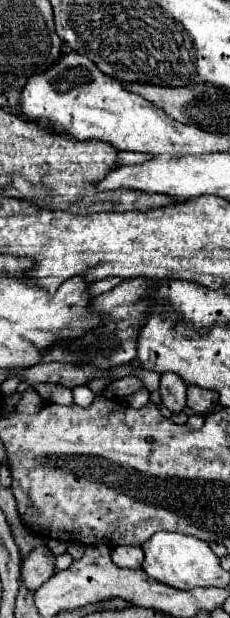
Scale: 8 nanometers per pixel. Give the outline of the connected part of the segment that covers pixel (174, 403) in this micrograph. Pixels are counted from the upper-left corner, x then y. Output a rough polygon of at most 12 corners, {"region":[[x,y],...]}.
{"region":[[162,373],[160,395],[170,411],[186,405],[186,383]]}

